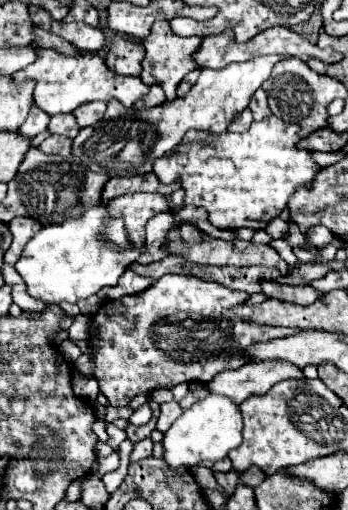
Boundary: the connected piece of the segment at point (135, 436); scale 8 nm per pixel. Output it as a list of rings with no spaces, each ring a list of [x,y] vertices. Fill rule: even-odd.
[[[151,400],[149,404],[151,404],[151,408],[153,408],[153,418],[141,426],[133,426],[133,424],[129,424],[129,426],[125,428],[127,440],[129,440],[131,444],[137,444],[137,442],[141,442],[141,440],[150,437],[153,428],[155,428],[155,422],[157,422],[157,416],[159,416],[159,404],[153,402],[153,400]]]

